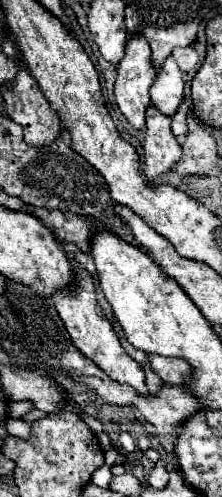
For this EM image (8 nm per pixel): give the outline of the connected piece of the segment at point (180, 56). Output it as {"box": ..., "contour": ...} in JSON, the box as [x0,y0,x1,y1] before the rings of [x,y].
{"box":[173,45,199,73],"contour":[[[191,45],[189,47],[177,47],[173,51],[173,57],[175,57],[179,69],[185,71],[185,73],[193,71],[199,65],[199,55],[197,55],[197,51]]]}

